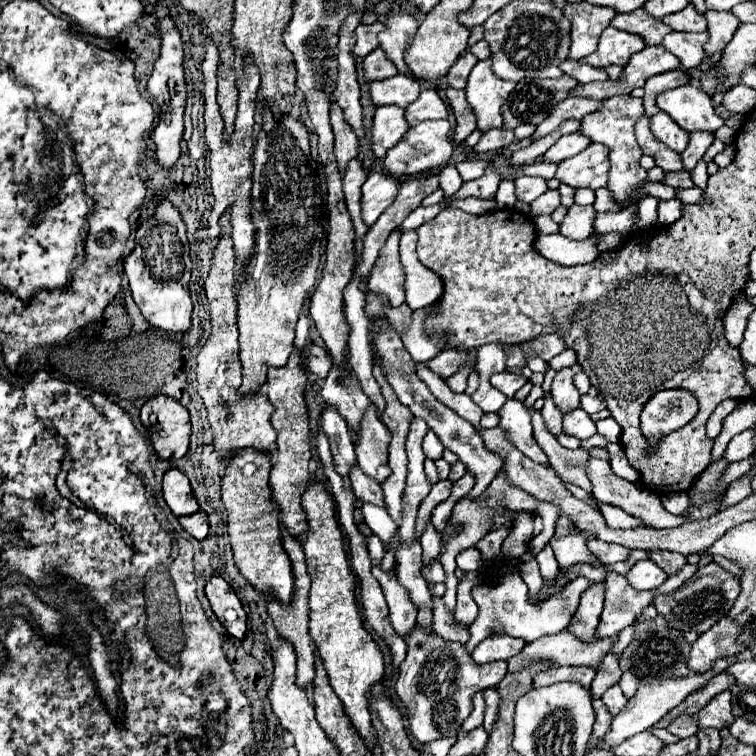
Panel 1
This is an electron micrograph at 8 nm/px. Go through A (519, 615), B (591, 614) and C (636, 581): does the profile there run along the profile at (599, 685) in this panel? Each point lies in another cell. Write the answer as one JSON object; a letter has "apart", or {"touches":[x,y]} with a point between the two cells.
{"A":"apart","B":"apart","C":"apart"}

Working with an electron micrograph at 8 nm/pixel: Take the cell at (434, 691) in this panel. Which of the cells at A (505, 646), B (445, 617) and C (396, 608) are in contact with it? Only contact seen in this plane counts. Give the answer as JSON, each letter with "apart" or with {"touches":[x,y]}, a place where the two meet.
{"A":{"touches":[486,662]},"B":{"touches":[445,639]},"C":{"touches":[410,632]}}

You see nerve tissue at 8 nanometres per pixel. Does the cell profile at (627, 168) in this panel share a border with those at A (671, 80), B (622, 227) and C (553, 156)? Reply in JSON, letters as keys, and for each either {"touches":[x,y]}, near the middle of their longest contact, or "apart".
{"A":{"touches":[643,105]},"B":{"touches":[628,206]},"C":{"touches":[584,135]}}

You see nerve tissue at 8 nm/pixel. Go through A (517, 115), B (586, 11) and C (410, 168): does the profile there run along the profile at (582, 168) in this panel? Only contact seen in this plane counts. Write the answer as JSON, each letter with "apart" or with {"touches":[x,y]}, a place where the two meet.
{"A":"apart","B":"apart","C":"apart"}

